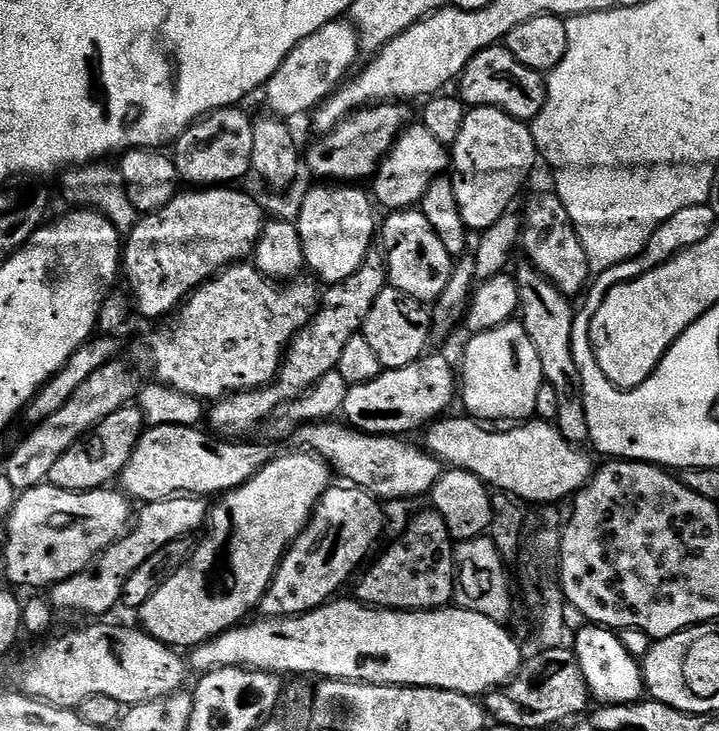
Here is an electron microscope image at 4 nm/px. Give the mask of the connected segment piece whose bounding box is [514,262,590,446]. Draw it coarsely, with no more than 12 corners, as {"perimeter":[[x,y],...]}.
{"perimeter":[[524,262],[519,315],[556,395],[554,423],[587,445],[573,301]]}

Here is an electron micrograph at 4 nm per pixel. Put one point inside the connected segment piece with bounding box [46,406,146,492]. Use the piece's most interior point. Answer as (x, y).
(100, 456)

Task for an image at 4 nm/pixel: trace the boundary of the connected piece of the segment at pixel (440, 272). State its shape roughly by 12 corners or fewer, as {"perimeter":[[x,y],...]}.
{"perimeter":[[420,210],[382,220],[388,284],[421,302],[446,290],[454,257]]}

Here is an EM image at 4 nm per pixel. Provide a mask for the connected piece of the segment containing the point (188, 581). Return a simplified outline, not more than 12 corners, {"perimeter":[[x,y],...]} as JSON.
{"perimeter":[[277,455],[138,609],[191,650],[255,613],[333,480]]}

